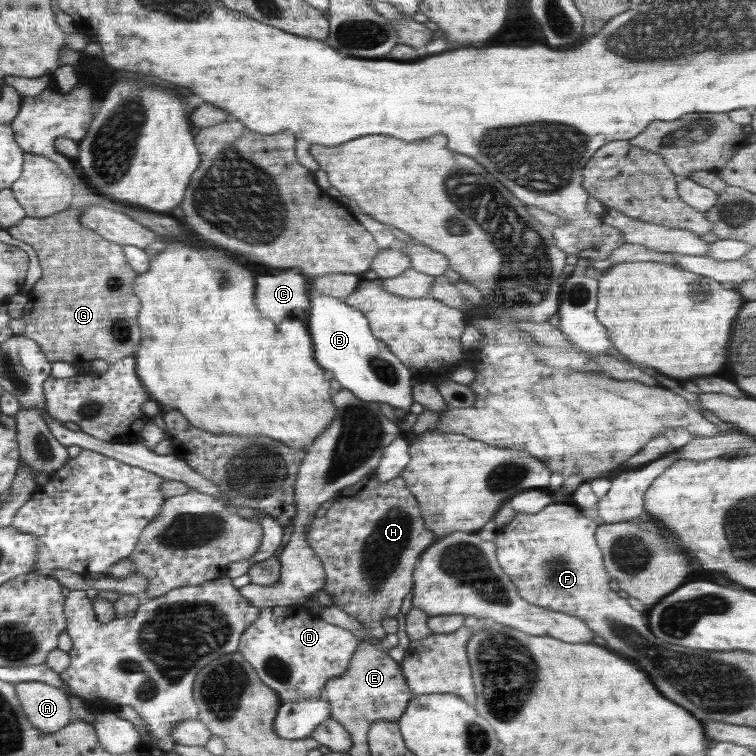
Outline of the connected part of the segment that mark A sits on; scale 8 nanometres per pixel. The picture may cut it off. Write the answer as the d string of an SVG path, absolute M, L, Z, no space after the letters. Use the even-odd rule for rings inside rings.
M20 682L15 685L16 696L27 719L45 733L56 732L72 721L69 694L44 682Z

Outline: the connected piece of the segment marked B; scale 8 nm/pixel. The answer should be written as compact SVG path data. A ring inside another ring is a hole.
M311 291L309 322L307 324L314 360L325 370L334 373L337 387L351 390L360 400L382 404L389 402L401 415L414 404L412 387L417 380L407 366L389 351L388 345L378 340L371 331L364 313L339 298Z

